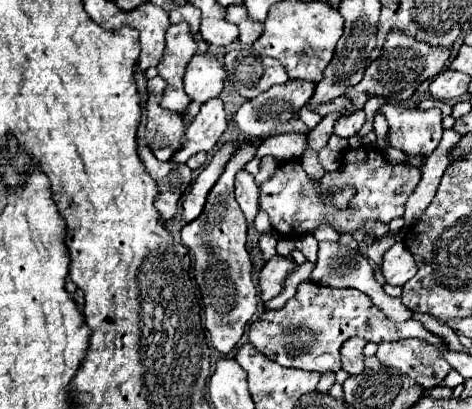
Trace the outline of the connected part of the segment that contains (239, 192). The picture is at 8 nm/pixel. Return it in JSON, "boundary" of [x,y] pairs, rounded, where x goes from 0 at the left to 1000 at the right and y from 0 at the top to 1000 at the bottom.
{"boundary":[[[508,418],[500,428],[500,491],[508,496],[521,540],[534,545],[547,521],[547,457],[538,447],[538,433],[521,418]]]}

